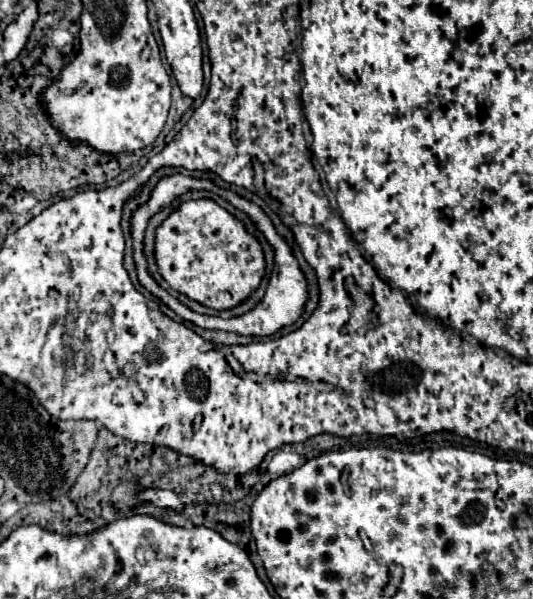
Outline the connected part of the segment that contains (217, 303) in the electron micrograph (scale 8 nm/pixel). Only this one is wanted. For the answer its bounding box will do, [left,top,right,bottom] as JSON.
[155,198,265,310]

